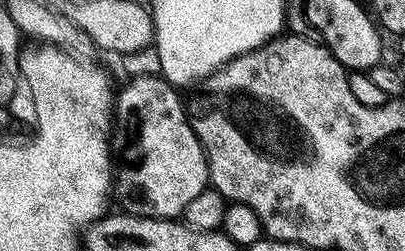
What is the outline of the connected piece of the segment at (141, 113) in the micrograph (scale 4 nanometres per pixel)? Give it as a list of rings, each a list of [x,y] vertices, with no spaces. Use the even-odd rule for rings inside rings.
[[[145,76],[129,77],[126,85],[120,86],[119,92],[115,97],[115,108],[113,111],[113,128],[111,130],[111,153],[115,158],[115,193],[121,196],[124,212],[134,213],[137,217],[164,217],[166,219],[177,219],[185,212],[185,208],[193,203],[195,195],[205,193],[209,185],[209,161],[205,158],[205,152],[201,146],[201,141],[197,138],[197,131],[194,122],[189,122],[190,114],[187,112],[187,105],[181,102],[181,97],[176,88],[170,85],[164,77]]]

